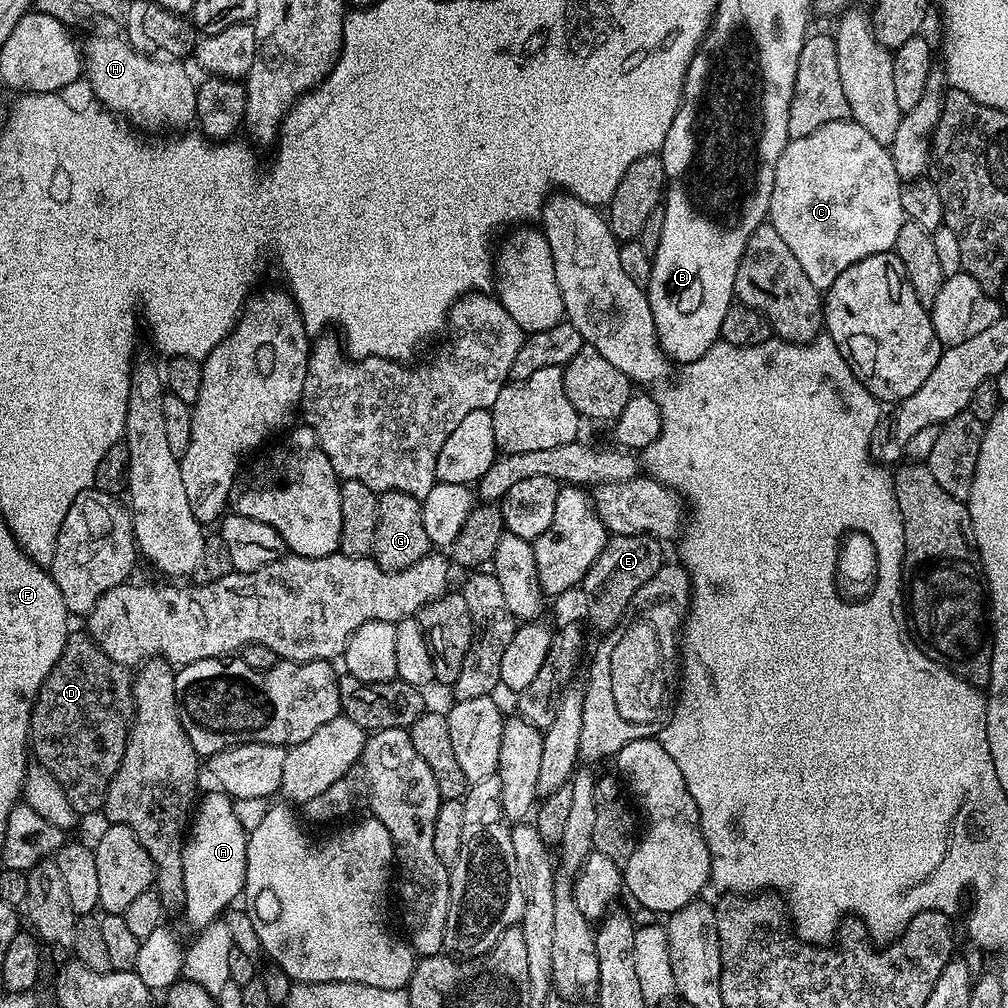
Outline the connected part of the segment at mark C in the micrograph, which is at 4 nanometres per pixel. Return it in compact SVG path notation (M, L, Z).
M851 118L839 120L838 122L826 122L826 126L818 126L814 134L806 134L806 138L794 138L788 141L788 145L782 150L782 158L778 158L776 169L774 170L774 194L770 194L770 210L768 211L768 220L778 230L782 242L786 242L786 247L798 258L802 271L805 272L806 278L814 282L814 286L821 290L826 290L846 270L849 266L854 266L854 262L862 262L862 258L870 258L870 254L882 254L895 249L898 230L902 230L904 221L904 207L900 197L902 181L898 170L892 161L891 151L885 145L874 142L873 136L867 130L862 130Z

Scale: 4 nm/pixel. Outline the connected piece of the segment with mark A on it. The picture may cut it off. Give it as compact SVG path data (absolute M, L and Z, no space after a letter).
M219 790L199 797L190 817L190 831L183 842L182 878L184 900L182 911L192 930L205 928L221 919L224 911L241 899L246 878L248 832L238 822L233 799Z

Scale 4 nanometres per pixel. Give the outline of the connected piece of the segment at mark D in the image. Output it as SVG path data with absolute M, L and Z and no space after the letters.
M73 631L58 662L36 695L32 707L30 752L35 763L50 770L77 814L99 813L108 784L122 762L129 728L133 725L133 673L102 654L87 631Z

